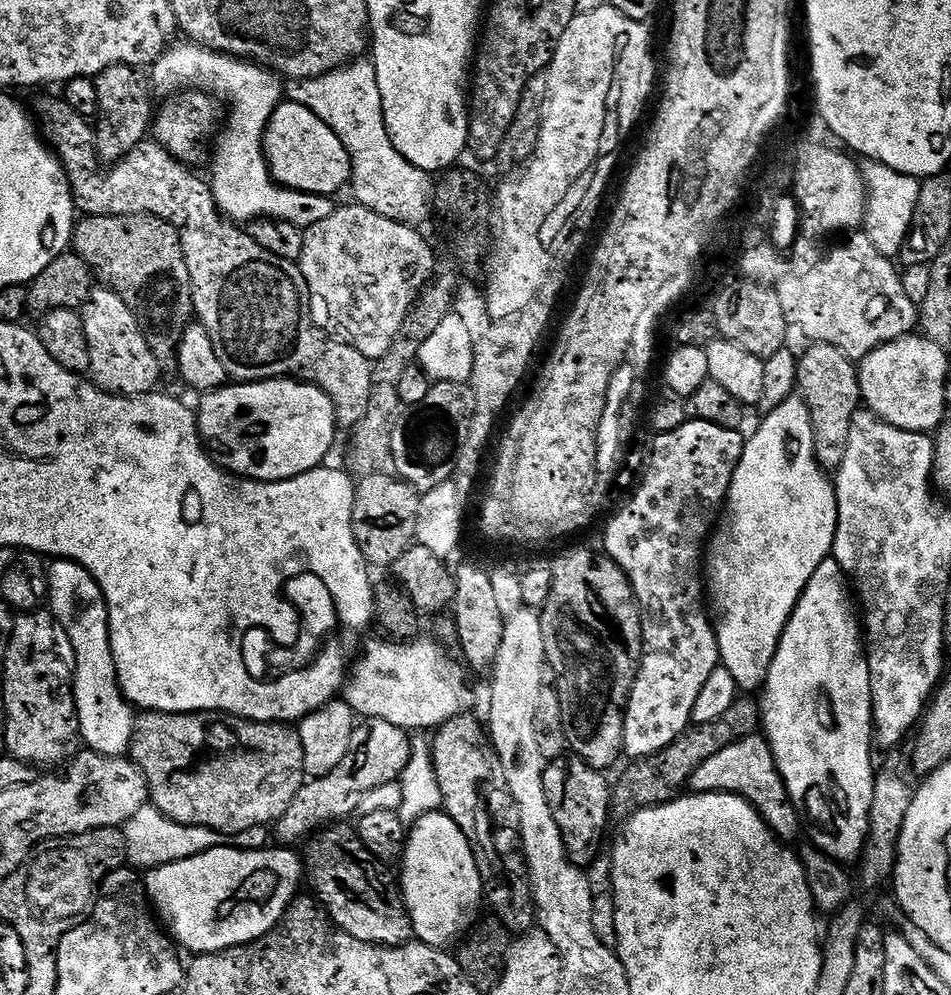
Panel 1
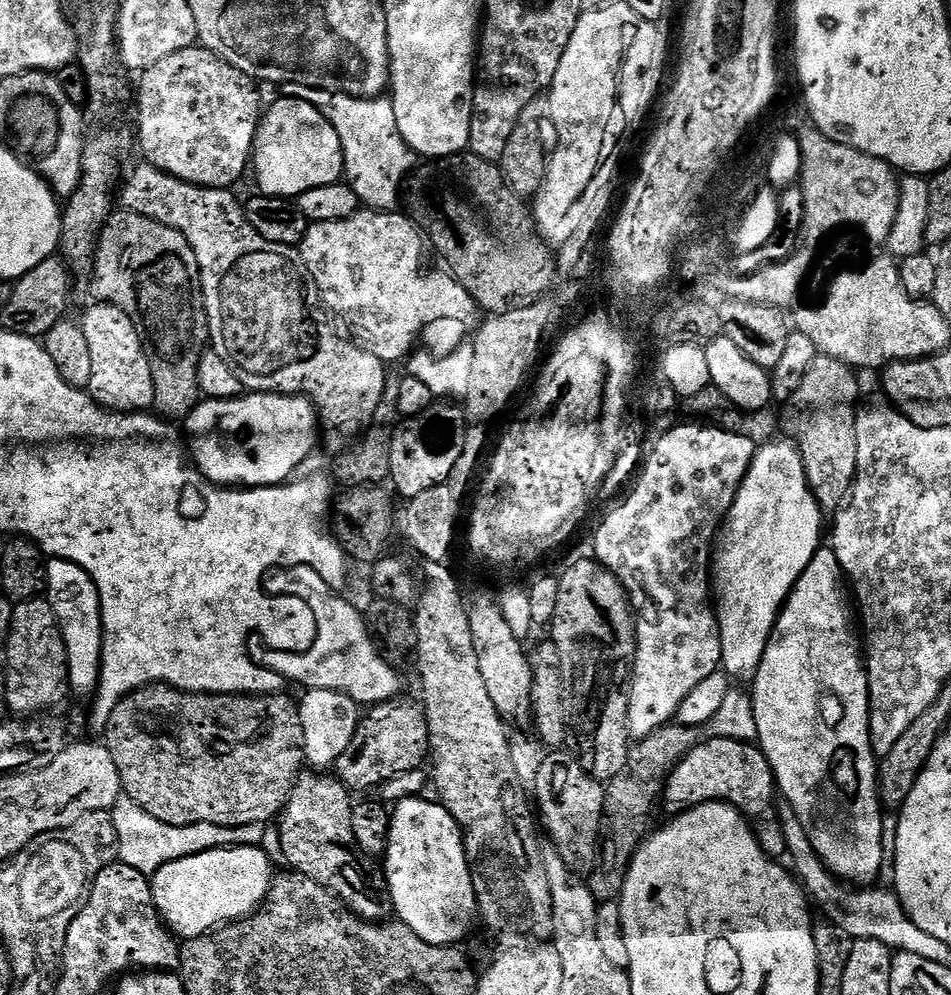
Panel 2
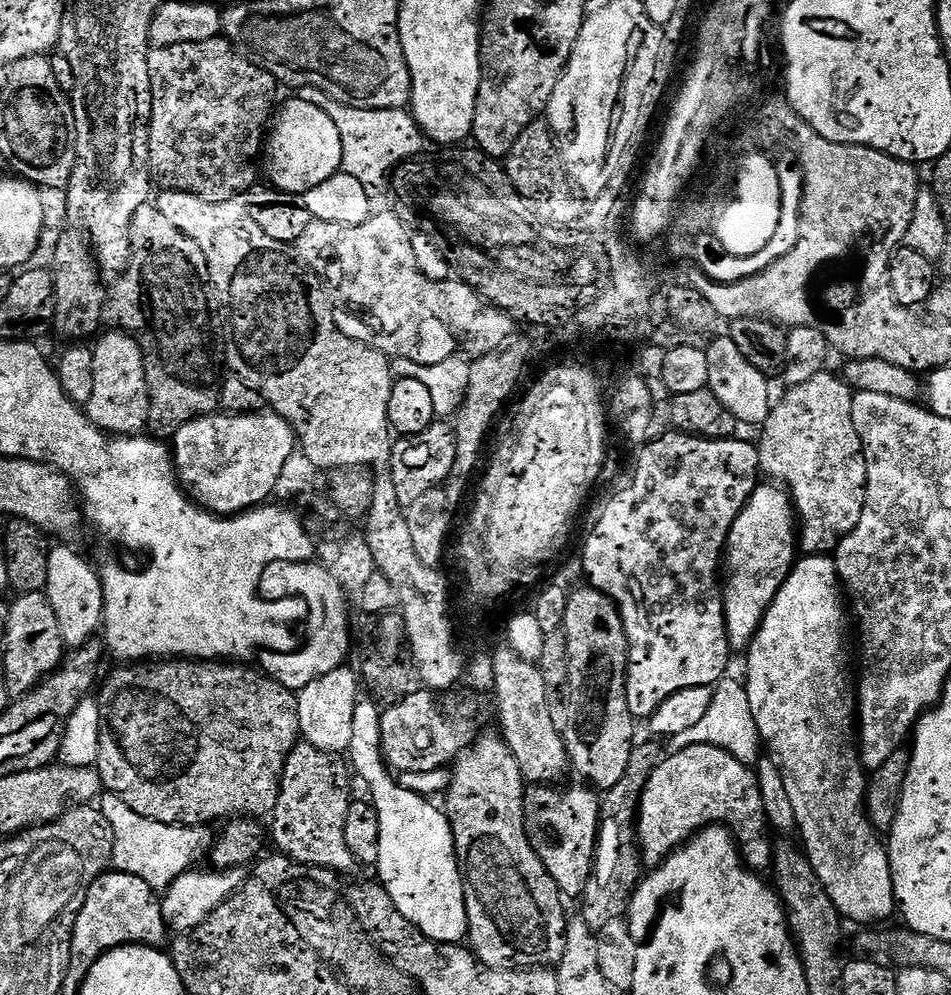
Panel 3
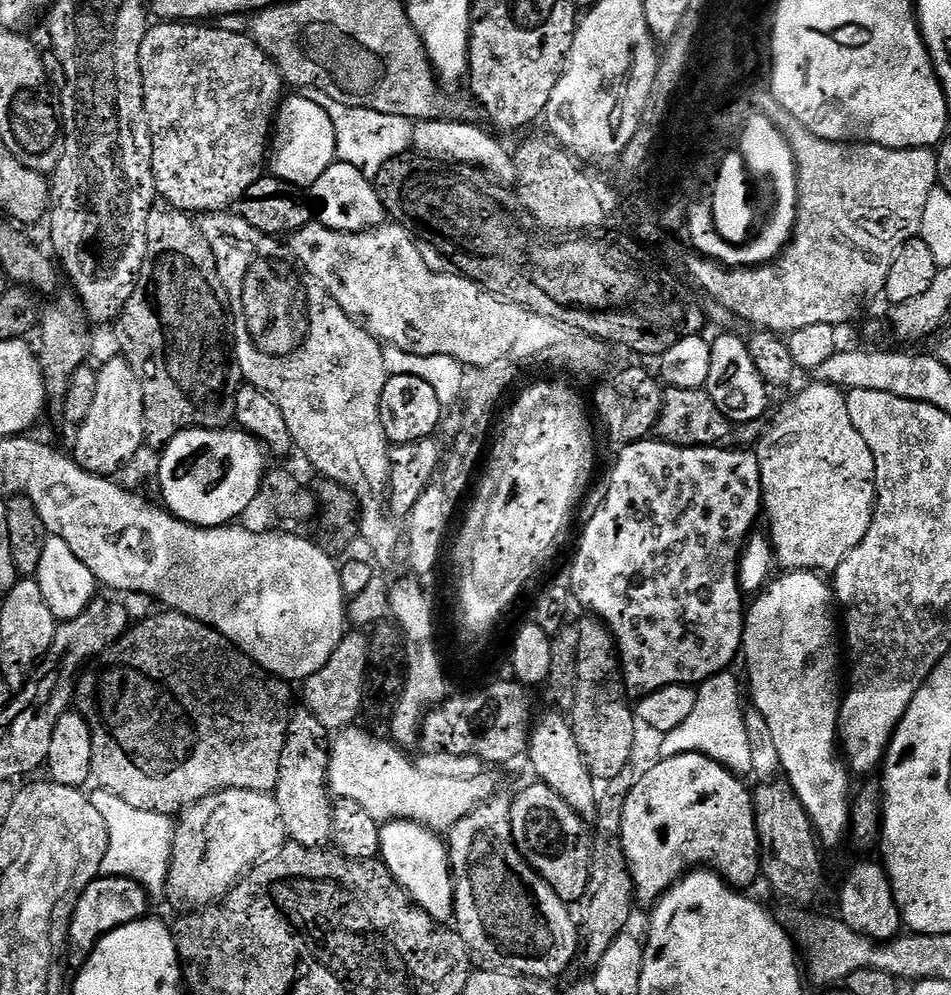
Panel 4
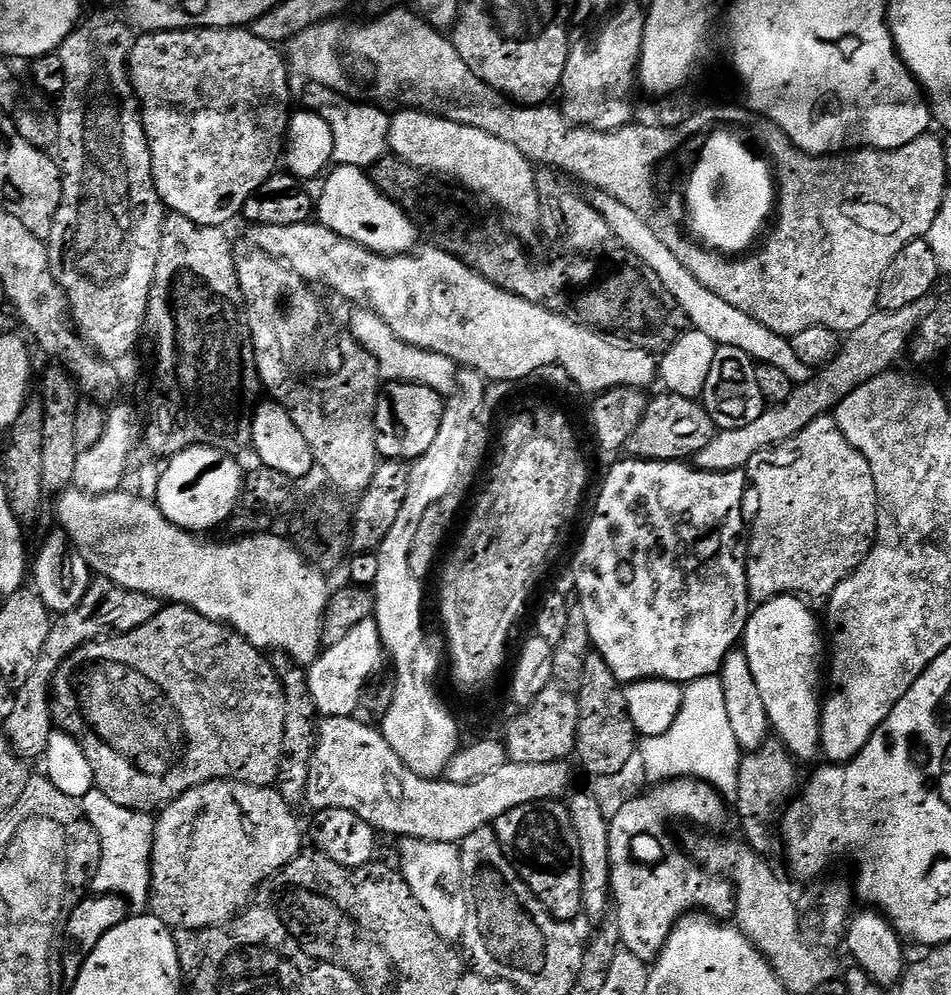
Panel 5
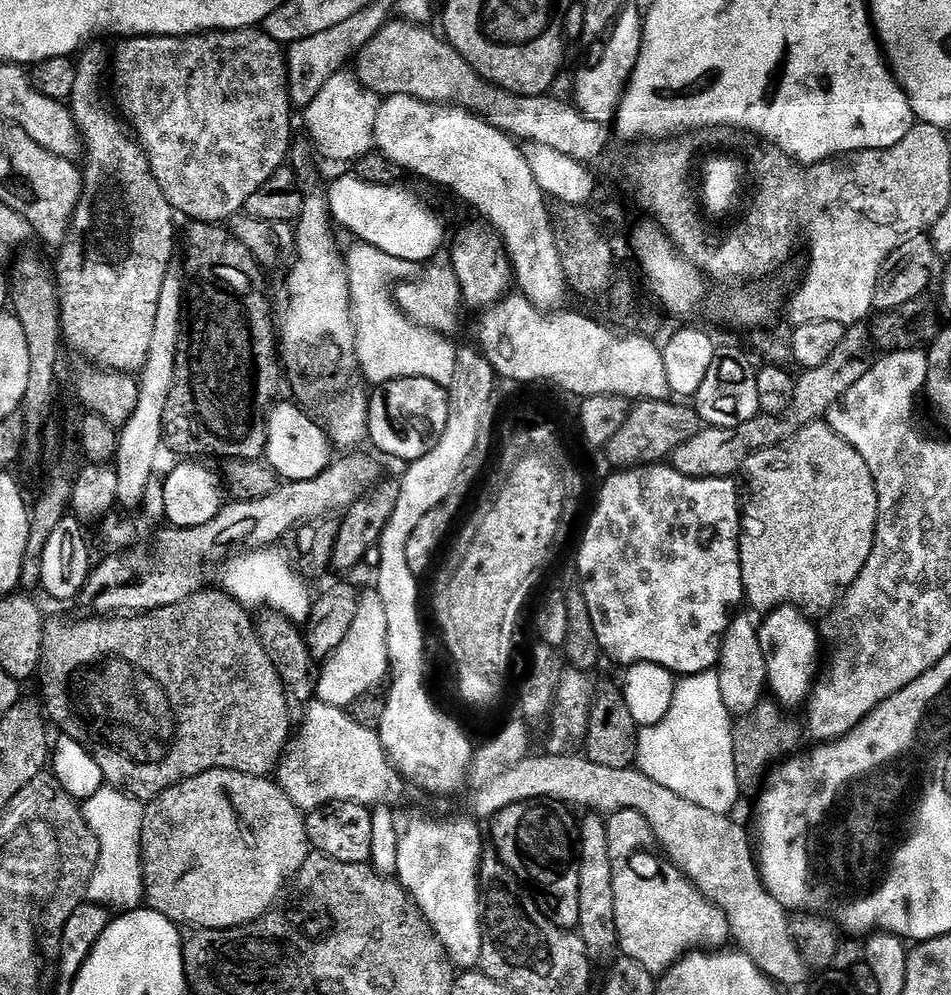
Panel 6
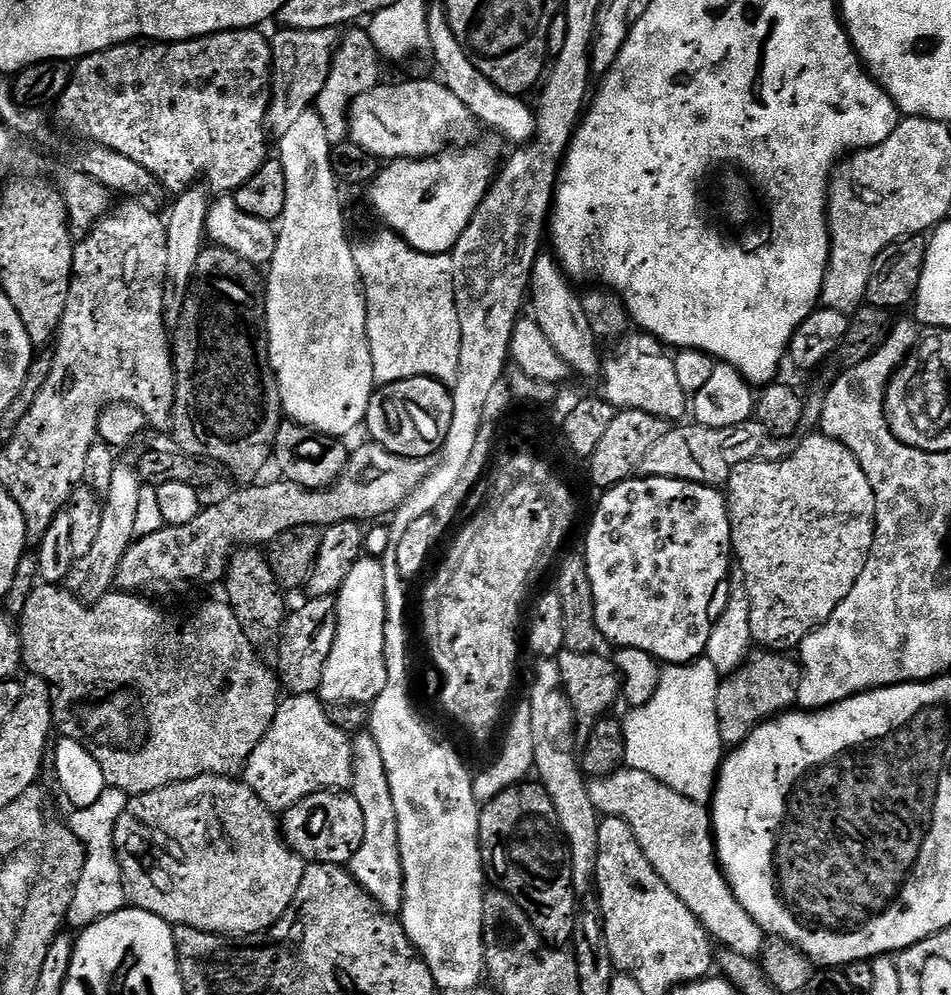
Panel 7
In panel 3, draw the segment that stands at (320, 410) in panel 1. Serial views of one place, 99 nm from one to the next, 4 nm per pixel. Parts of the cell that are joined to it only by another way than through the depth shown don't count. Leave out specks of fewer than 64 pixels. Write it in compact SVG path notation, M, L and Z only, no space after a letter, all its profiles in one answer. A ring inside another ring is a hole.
M261 410L255 414L220 414L224 416L203 416L197 415L195 419L189 421L188 424L183 425L174 437L174 463L176 466L176 475L184 489L193 500L202 508L207 508L209 512L215 512L218 516L235 516L241 512L247 512L257 506L263 505L264 500L269 495L270 497L275 493L276 483L279 475L282 474L282 468L286 465L286 460L290 458L292 452L297 451L298 441L296 433L286 421L277 416L271 410Z

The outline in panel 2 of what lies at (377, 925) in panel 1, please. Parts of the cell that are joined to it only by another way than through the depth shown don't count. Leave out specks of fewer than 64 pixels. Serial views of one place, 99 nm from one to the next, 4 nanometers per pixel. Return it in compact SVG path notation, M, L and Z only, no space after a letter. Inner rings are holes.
M308 770L301 775L300 779L297 780L296 784L292 787L292 793L288 799L288 805L285 806L284 811L280 813L278 817L278 825L280 824L280 852L284 855L284 860L288 863L287 867L291 871L302 874L306 878L310 878L314 882L318 882L323 886L323 888L328 889L329 892L334 893L334 895L344 901L347 904L348 909L359 916L362 920L367 920L369 922L384 922L387 921L387 916L393 915L393 907L391 900L391 891L388 889L388 880L385 876L385 869L381 867L379 863L373 857L367 856L364 851L358 846L358 838L354 838L354 822L352 821L352 805L354 803L354 796L350 789L332 774L321 774L316 770Z

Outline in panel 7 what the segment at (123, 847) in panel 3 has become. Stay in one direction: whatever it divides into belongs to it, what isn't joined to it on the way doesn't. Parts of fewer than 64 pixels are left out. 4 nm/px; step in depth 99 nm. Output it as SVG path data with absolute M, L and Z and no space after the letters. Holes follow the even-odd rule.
M105 787L102 797L93 806L75 809L68 818L68 825L73 834L84 844L85 860L82 875L75 886L74 899L67 912L66 922L75 930L83 930L102 917L120 912L128 902L124 875L117 862L116 848L113 845L113 832L116 821L129 802L127 793L117 788Z

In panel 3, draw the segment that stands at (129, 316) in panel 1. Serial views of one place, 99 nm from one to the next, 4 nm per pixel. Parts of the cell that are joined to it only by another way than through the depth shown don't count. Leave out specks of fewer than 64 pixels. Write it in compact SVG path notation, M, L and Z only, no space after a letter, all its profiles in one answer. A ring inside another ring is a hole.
M108 330L94 344L94 394L86 411L90 422L114 436L134 436L143 433L150 418L151 391L147 388L143 350L135 337L123 330Z

